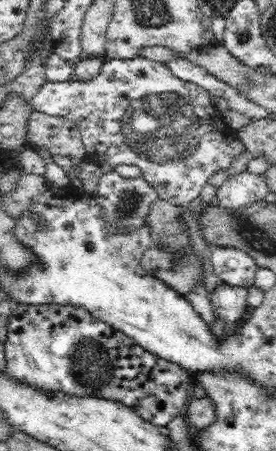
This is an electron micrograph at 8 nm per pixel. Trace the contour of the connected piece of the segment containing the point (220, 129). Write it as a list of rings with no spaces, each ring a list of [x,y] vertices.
[[[142,58],[106,59],[100,72],[92,80],[46,81],[31,100],[33,111],[46,116],[62,116],[72,120],[80,129],[86,154],[84,160],[96,163],[107,173],[119,164],[134,164],[160,199],[188,207],[197,198],[208,179],[230,163],[245,146],[233,139],[234,130],[219,122],[220,113],[213,105],[211,94],[195,82],[182,80],[164,64]]]

